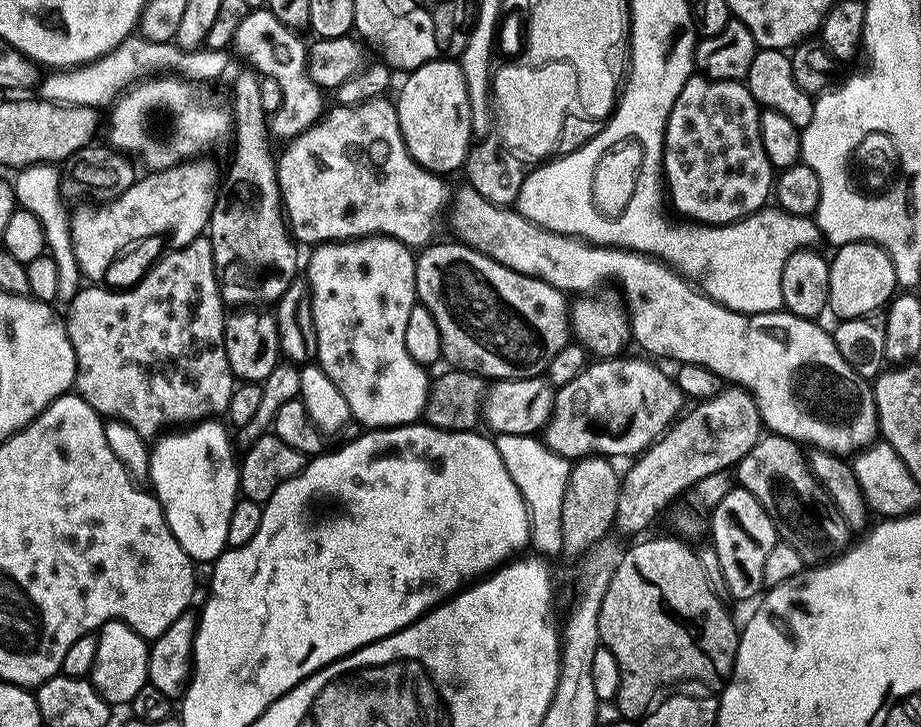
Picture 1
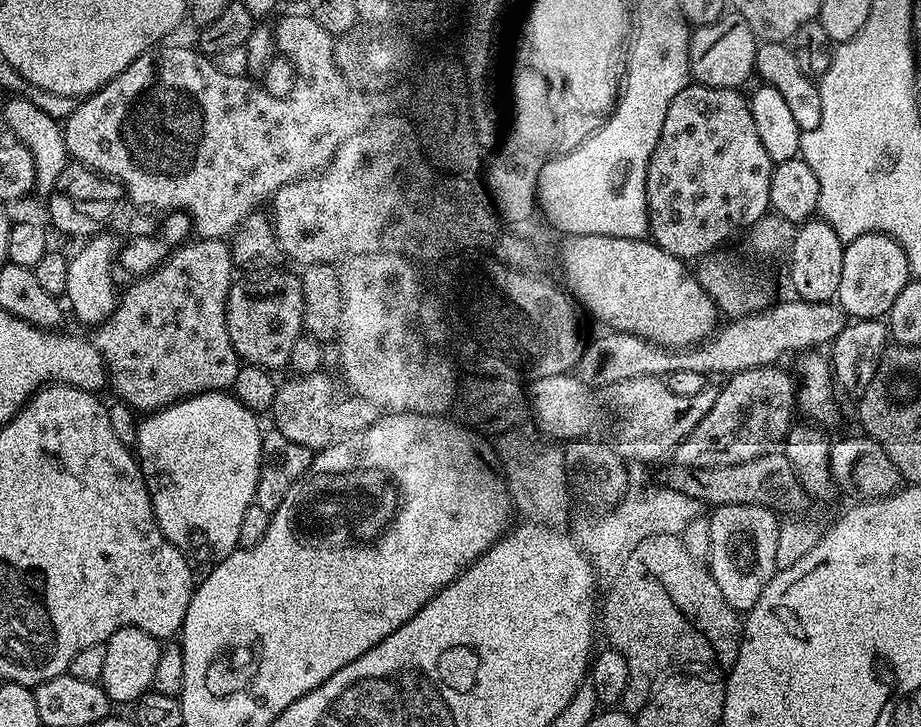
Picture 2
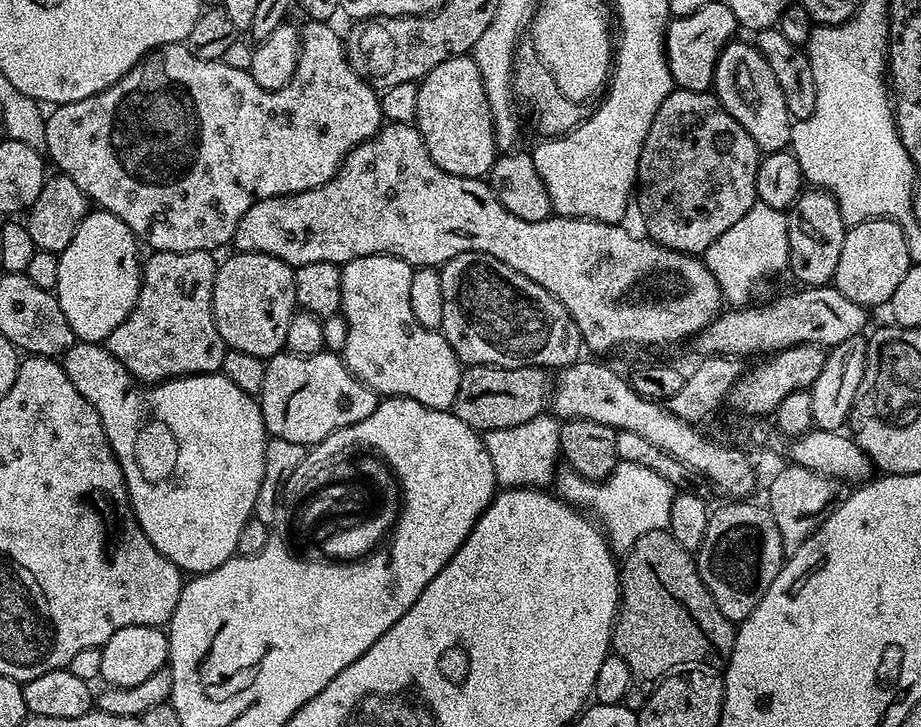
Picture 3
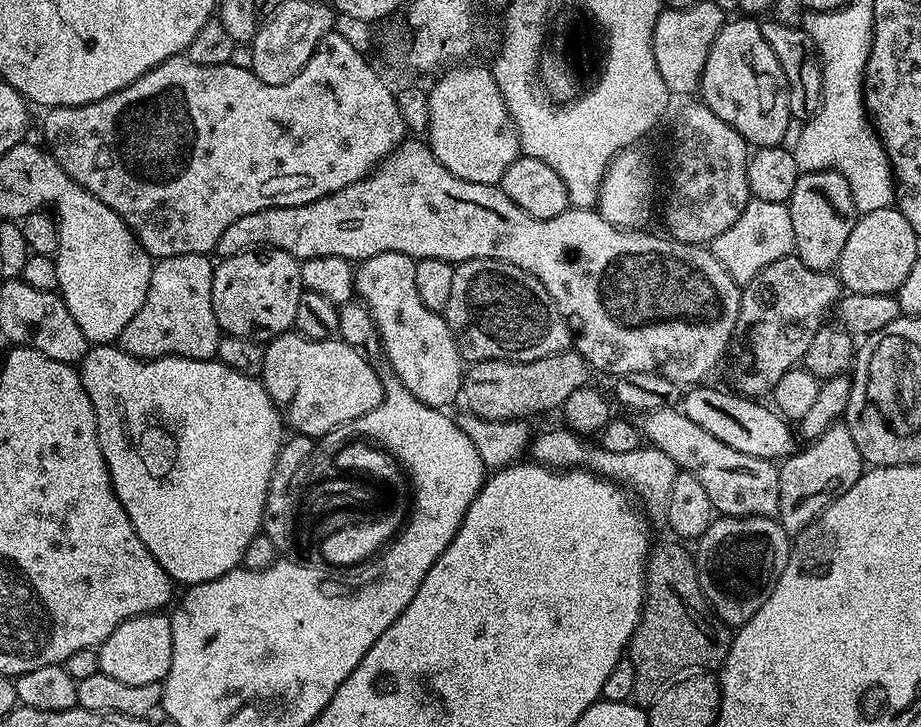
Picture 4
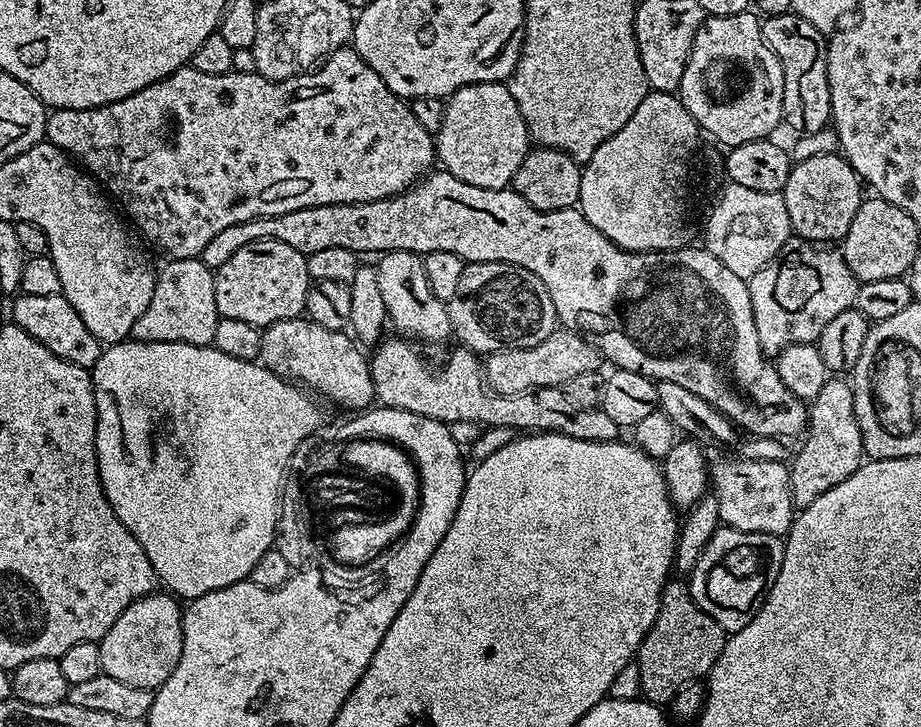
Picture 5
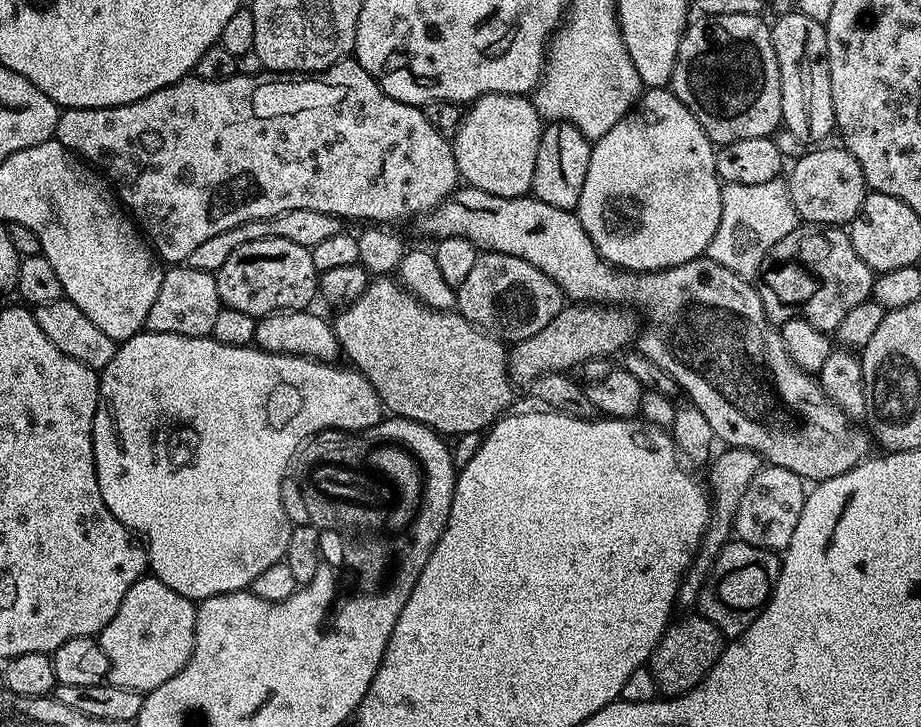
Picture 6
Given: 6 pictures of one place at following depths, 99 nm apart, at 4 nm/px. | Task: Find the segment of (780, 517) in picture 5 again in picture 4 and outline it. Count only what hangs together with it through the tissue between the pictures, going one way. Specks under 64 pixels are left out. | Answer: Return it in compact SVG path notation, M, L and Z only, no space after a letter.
M679 407L658 408L643 413L638 427L643 439L653 448L660 448L676 463L681 472L694 474L706 489L713 509L720 516L771 516L778 513L778 478L780 469L771 460L741 454L726 442L718 442L714 434L706 434L702 426L690 422Z

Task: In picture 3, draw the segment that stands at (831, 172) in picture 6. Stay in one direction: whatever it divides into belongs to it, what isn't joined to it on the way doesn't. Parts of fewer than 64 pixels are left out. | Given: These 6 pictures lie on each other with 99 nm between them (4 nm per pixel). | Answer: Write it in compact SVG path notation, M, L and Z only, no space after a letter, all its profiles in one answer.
M809 187L800 193L796 203L787 213L788 233L790 234L790 254L788 268L809 288L823 288L836 279L838 258L842 255L842 242L848 228L838 210L838 202L823 188Z

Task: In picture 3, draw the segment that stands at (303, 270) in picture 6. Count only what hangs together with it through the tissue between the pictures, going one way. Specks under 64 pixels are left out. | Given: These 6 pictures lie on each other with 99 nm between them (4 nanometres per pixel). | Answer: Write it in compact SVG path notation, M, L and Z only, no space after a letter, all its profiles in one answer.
M237 251L235 255L236 256L230 257L225 264L223 261L216 270L216 277L214 278L214 298L212 299L214 322L218 326L218 334L223 338L225 345L227 345L231 351L241 352L242 354L254 354L259 360L267 361L268 357L277 356L279 352L285 351L286 329L290 327L290 318L298 311L298 305L296 303L296 273L293 265L282 262L270 254Z

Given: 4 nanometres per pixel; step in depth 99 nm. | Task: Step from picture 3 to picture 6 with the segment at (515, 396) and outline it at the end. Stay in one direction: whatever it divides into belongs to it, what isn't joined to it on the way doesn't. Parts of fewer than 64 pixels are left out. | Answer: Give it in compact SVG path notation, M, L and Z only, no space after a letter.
M587 302L569 303L560 309L553 320L546 322L546 326L538 330L538 334L530 334L530 338L515 341L511 345L508 375L517 385L528 386L533 380L552 372L571 373L590 358L611 357L612 352L619 353L627 349L631 345L628 343L631 340L633 343L639 337L641 327L641 317L631 307Z

